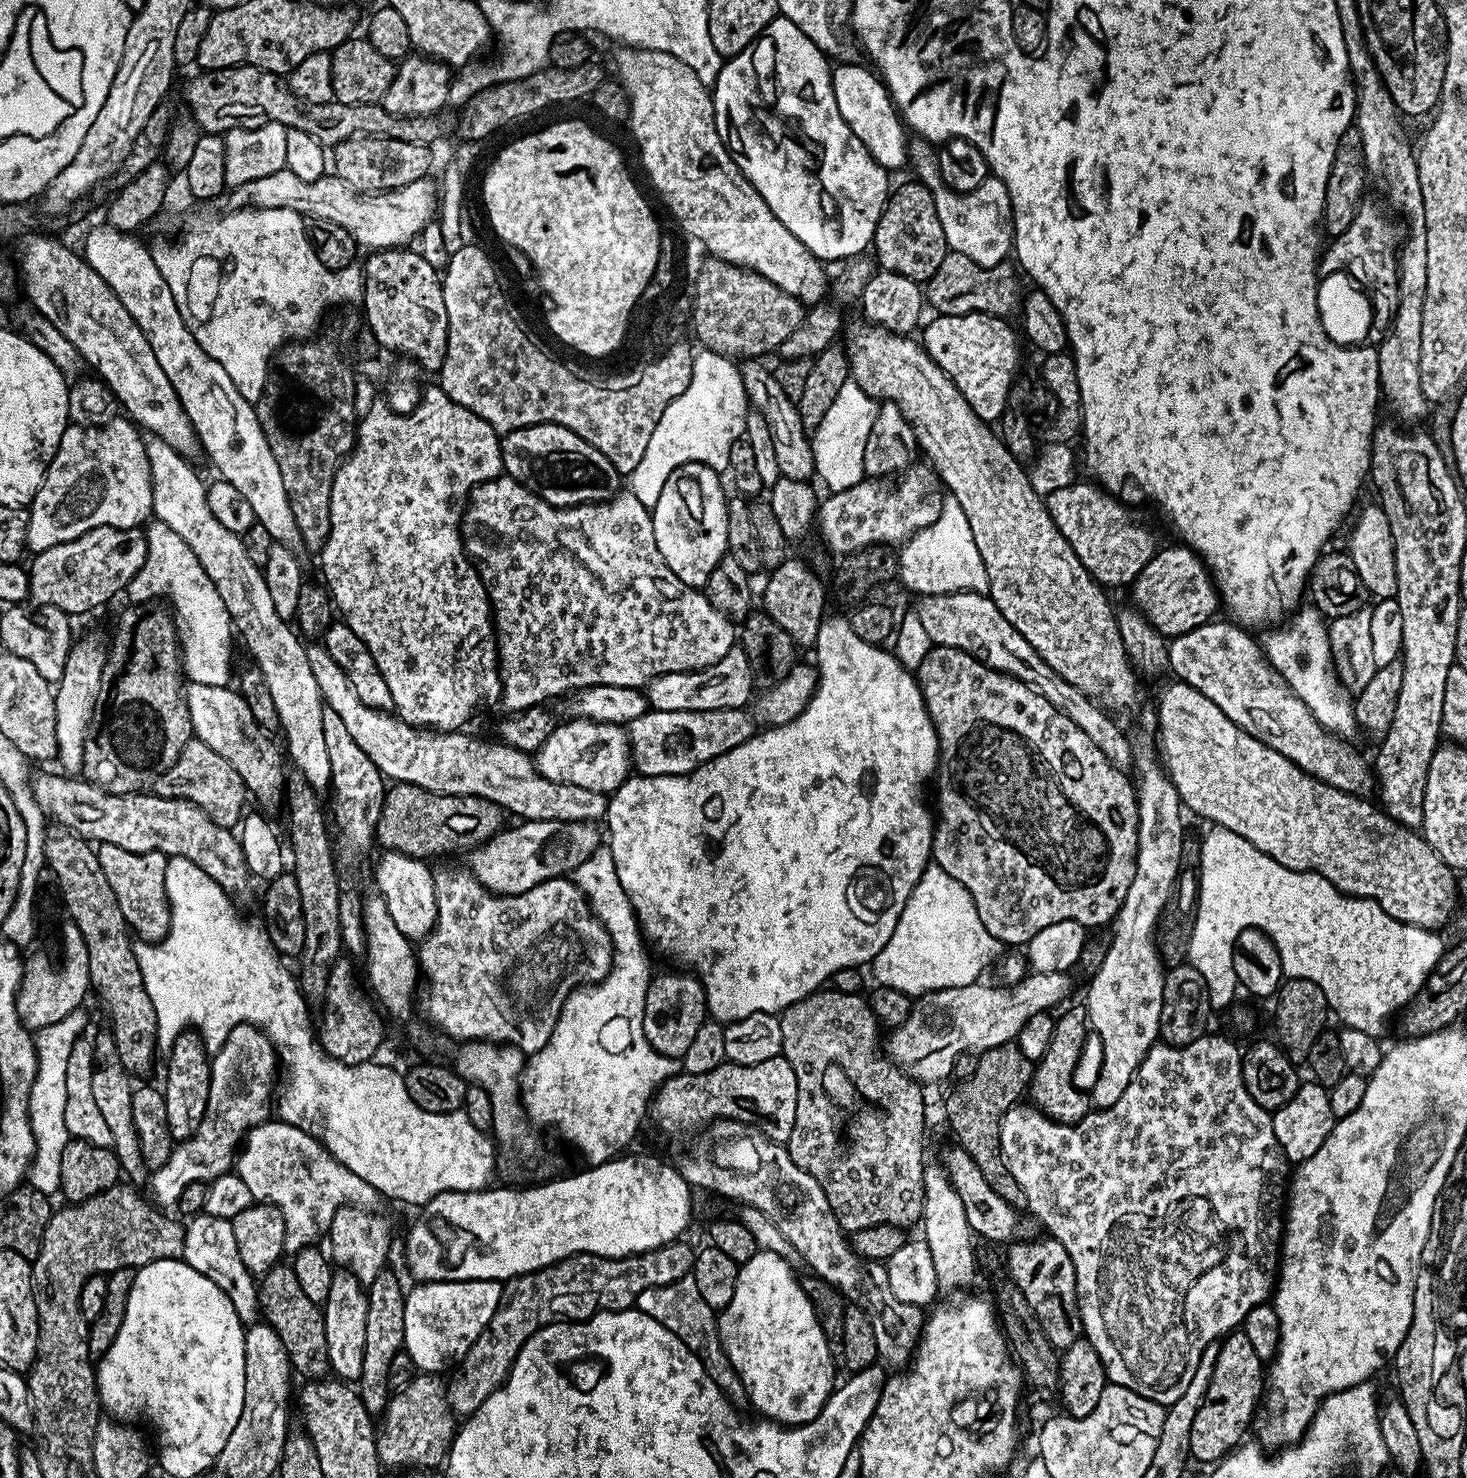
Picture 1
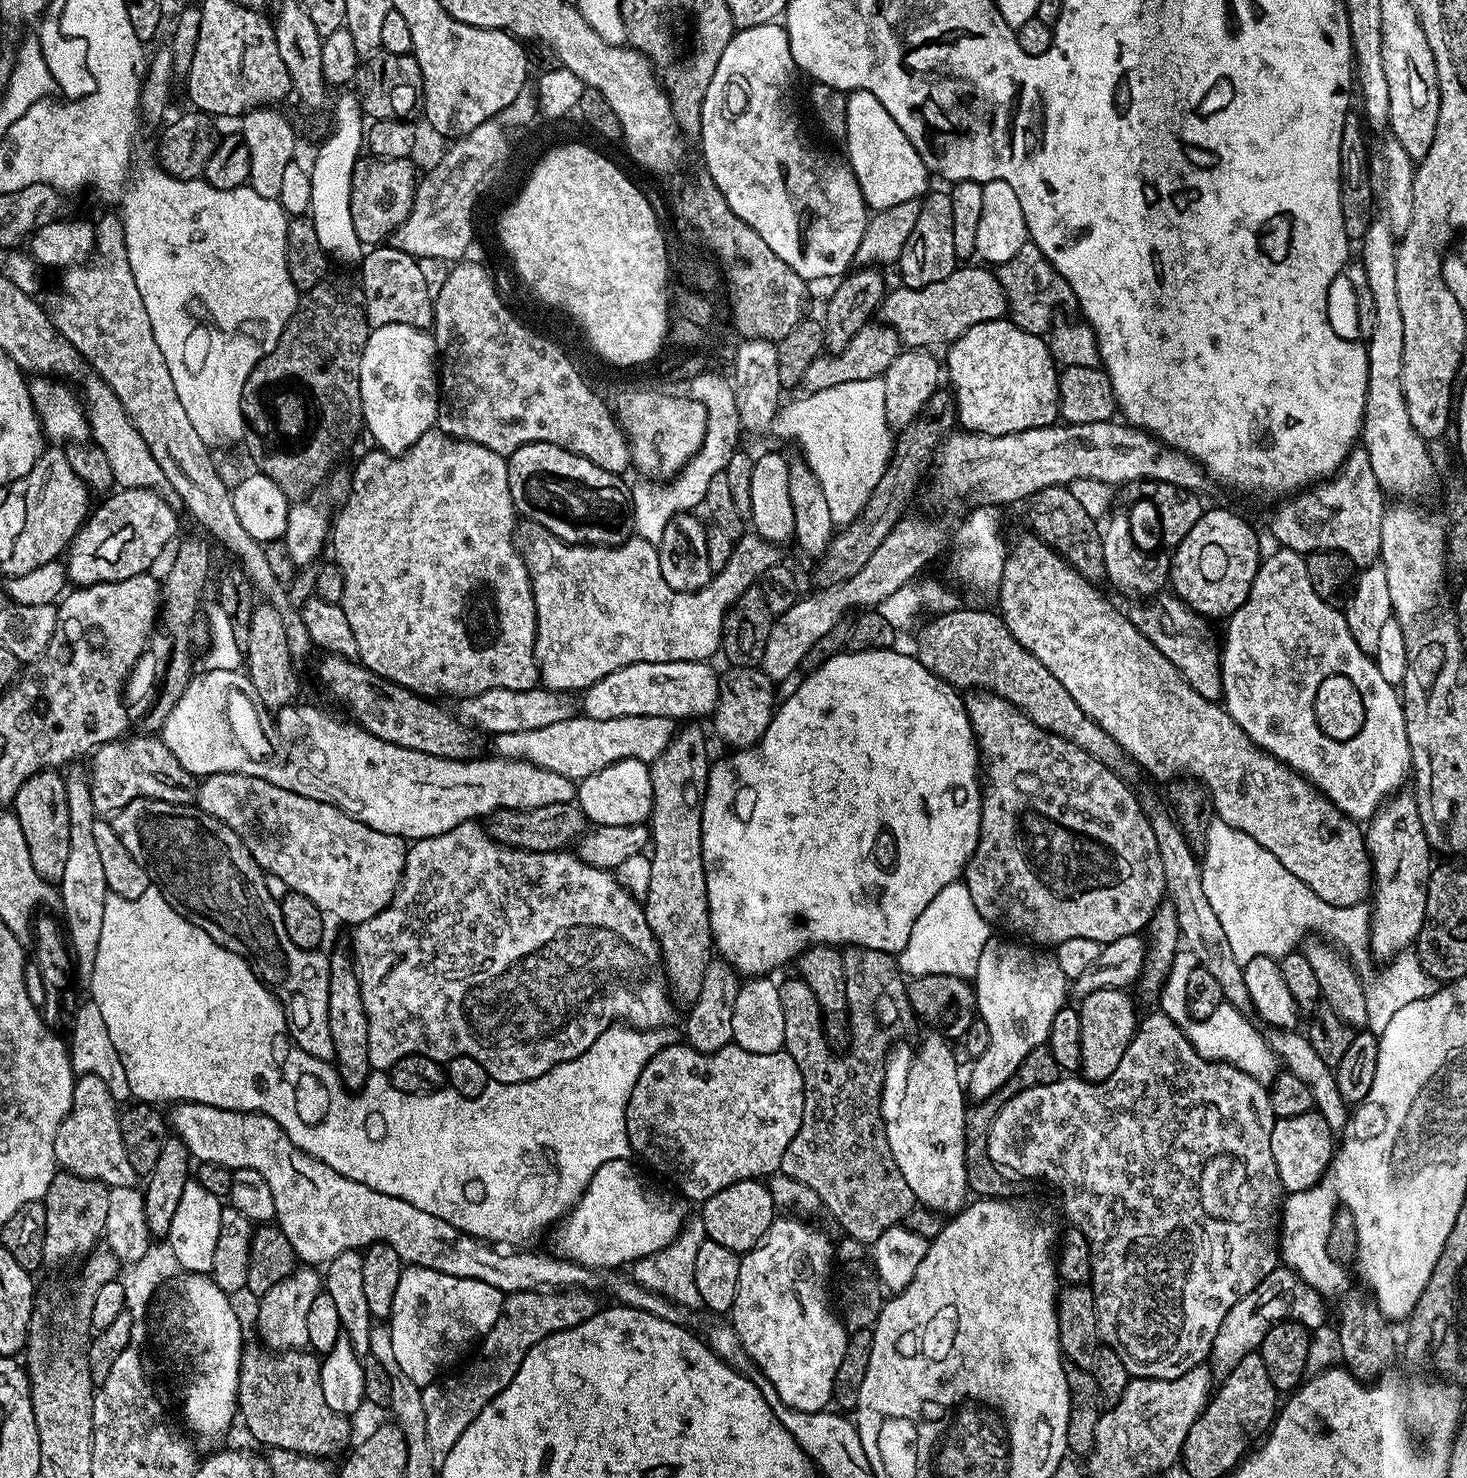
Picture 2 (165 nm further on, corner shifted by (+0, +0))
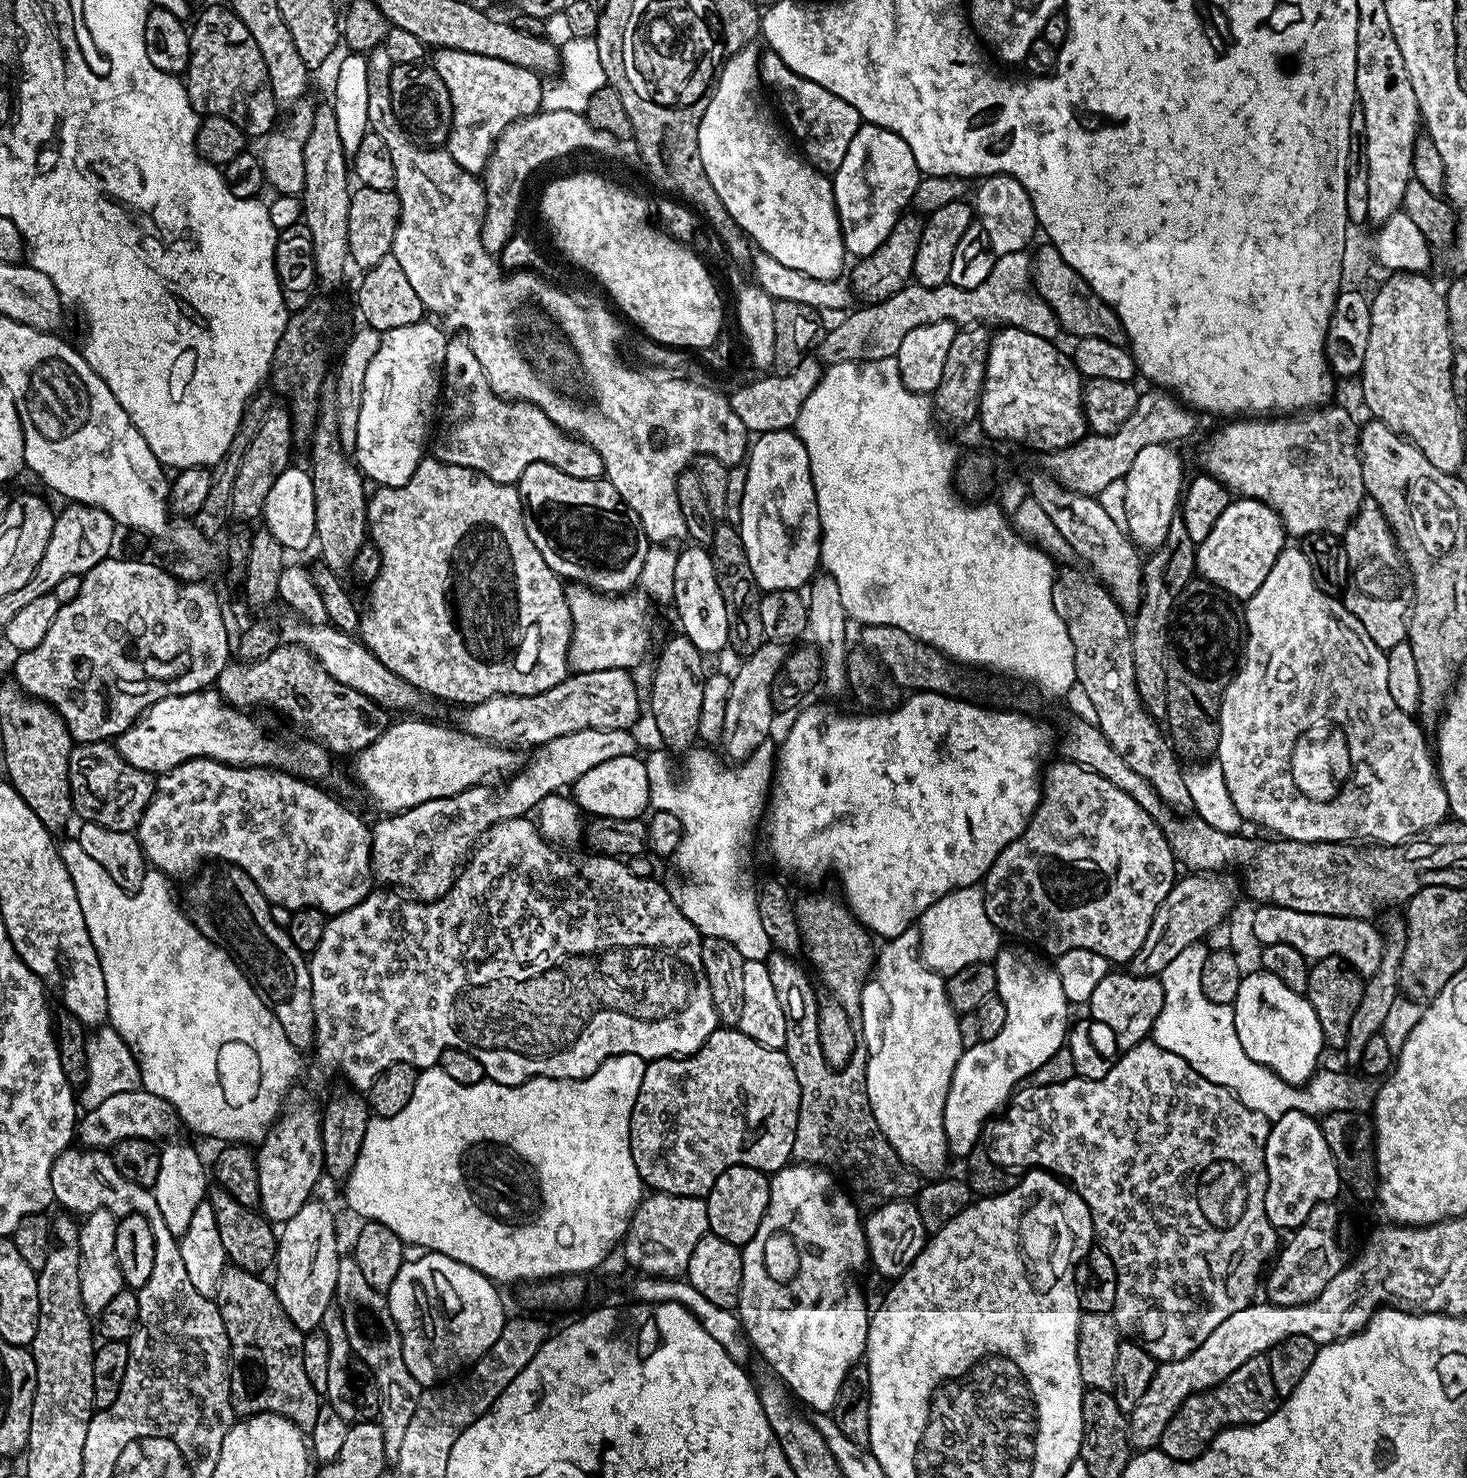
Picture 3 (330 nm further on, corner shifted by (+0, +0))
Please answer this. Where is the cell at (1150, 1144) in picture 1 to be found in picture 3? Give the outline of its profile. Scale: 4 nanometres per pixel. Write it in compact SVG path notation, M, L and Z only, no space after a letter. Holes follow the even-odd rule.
M1151 1038L1127 1049L1121 1056L1124 1057L1117 1064L1115 1061L1109 1067L1106 1078L1097 1080L1073 1078L1061 1084L1051 1084L1041 1088L1021 1087L1011 1097L1007 1107L985 1127L982 1133L982 1147L987 1152L990 1162L994 1162L999 1168L1043 1170L1067 1181L1090 1210L1095 1243L1103 1252L1110 1254L1110 1262L1114 1262L1118 1290L1116 1304L1112 1307L1110 1315L1118 1322L1132 1320L1133 1326L1136 1327L1135 1339L1157 1362L1181 1360L1186 1358L1186 1354L1198 1350L1198 1346L1202 1346L1202 1342L1206 1342L1206 1338L1210 1338L1210 1334L1214 1334L1214 1330L1218 1330L1218 1325L1226 1322L1230 1314L1253 1303L1255 1296L1252 1295L1256 1292L1256 1283L1259 1280L1261 1283L1262 1273L1277 1251L1278 1230L1270 1222L1270 1218L1266 1218L1268 1171L1264 1147L1270 1122L1262 1113L1256 1113L1244 1106L1230 1089L1202 1078L1202 1074L1198 1074L1198 1070L1194 1070L1185 1060L1178 1058L1178 1054L1162 1050L1162 1046L1158 1046ZM1194 1284L1196 1284L1196 1312L1190 1312L1188 1320L1188 1312L1178 1312L1178 1310L1184 1308L1182 1300L1188 1302L1188 1294L1190 1300L1194 1300Z

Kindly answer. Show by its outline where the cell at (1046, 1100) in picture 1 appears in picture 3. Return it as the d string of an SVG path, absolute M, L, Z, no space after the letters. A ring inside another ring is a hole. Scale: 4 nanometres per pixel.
M1112 970L1106 978L1102 978L1102 982L1098 982L1086 1008L1092 1011L1091 1019L1097 1025L1100 1023L1102 1027L1108 1028L1120 1050L1127 1050L1151 1037L1158 1014L1162 1014L1163 1001L1164 987L1157 977L1135 976L1131 970Z

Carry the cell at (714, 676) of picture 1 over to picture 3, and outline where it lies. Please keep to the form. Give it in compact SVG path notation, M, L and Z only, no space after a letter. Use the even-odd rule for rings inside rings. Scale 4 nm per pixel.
M627 668L572 672L558 686L529 696L492 696L465 707L463 731L513 750L539 746L578 730L631 729L642 715L640 692Z

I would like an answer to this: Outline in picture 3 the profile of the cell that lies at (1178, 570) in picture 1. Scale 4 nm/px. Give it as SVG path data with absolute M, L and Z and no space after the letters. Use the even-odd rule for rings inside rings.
M1233 499L1222 510L1214 530L1196 545L1196 570L1203 579L1218 586L1226 594L1247 602L1266 582L1270 566L1278 562L1278 554L1286 547L1284 523L1270 506L1257 500Z

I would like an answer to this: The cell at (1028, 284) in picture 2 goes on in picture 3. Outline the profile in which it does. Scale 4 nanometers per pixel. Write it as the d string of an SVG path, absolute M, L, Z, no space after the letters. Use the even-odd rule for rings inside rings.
M1041 244L1040 253L1034 256L1032 283L1036 286L1036 293L1048 303L1050 310L1054 310L1061 329L1067 335L1069 332L1072 338L1106 338L1106 342L1127 345L1128 335L1115 310L1094 294L1082 274L1078 274L1062 254L1058 254L1053 244Z

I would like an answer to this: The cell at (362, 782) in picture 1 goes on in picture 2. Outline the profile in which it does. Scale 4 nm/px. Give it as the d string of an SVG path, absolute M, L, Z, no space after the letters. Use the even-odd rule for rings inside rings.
M347 951L331 953L328 965L330 998L326 998L326 1018L330 1021L330 1038L334 1038L335 1063L339 1065L340 1080L344 1087L359 1090L370 1071L370 1030L366 1006L362 1006L362 986L356 973L356 965Z

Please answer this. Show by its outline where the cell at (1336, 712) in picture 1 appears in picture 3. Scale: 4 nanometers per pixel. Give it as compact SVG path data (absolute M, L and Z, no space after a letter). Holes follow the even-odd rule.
M1286 546L1278 554L1278 562L1270 566L1266 582L1258 586L1255 594L1246 602L1244 621L1248 627L1248 643L1244 646L1244 659L1236 677L1226 686L1226 694L1220 707L1220 737L1215 759L1222 766L1222 778L1234 802L1241 821L1261 824L1273 837L1281 840L1297 840L1306 843L1371 842L1374 844L1403 844L1449 819L1448 799L1444 783L1438 775L1438 764L1430 751L1430 744L1424 741L1425 729L1404 712L1419 713L1422 682L1418 682L1418 658L1407 640L1398 646L1385 649L1374 646L1370 634L1350 610L1346 610L1343 599L1332 597L1331 591L1320 588L1310 574L1310 562L1299 546Z

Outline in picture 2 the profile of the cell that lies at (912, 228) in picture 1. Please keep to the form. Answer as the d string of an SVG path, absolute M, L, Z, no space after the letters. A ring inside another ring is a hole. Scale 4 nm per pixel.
M929 191L923 197L918 222L906 242L902 246L902 254L898 261L903 287L921 288L934 282L942 282L942 278L950 278L950 274L958 266L958 257L954 250L954 206L952 197L947 191Z

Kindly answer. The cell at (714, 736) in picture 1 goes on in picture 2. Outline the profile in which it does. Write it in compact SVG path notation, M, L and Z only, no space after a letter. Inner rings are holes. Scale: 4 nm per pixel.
M573 714L567 720L554 722L554 726L542 726L542 730L522 730L518 734L495 737L495 755L506 760L525 760L537 768L545 768L567 780L579 782L619 760L656 760L677 731L677 721L671 716L627 716L599 720Z

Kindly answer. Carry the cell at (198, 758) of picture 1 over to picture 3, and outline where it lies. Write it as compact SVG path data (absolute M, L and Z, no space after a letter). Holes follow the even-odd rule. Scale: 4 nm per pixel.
M108 742L76 744L68 759L68 777L75 815L81 816L81 821L119 832L132 832L139 825L154 787L149 773L130 766Z

